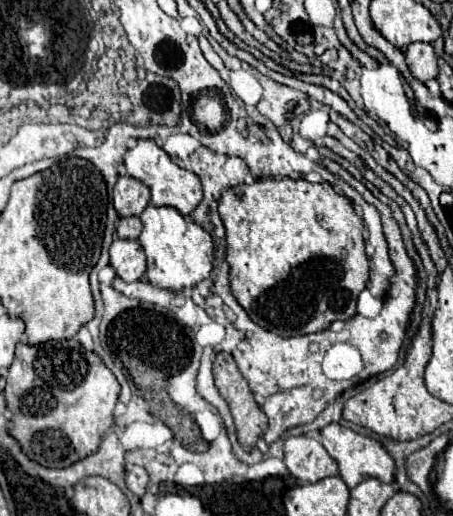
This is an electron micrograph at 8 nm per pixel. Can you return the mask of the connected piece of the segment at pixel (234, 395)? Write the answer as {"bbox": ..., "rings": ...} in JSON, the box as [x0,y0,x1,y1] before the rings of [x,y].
{"bbox":[213,352,267,450],"rings":[[[219,352],[213,362],[213,376],[215,384],[221,392],[221,396],[227,400],[235,428],[237,438],[245,450],[251,450],[259,436],[267,430],[267,416],[261,410],[261,406],[253,398],[253,390],[249,388],[247,380],[237,368],[235,358],[229,352]]]}

